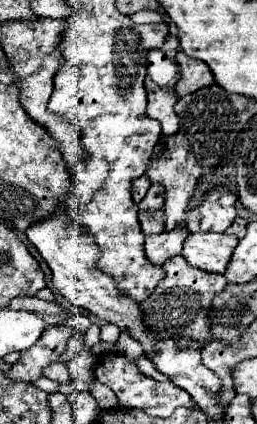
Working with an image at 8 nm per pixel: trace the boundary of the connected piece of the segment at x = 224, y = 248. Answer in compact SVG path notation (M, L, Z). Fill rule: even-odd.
M225 233L189 235L183 245L183 257L187 259L189 265L201 271L223 275L237 243L239 243L237 237Z

